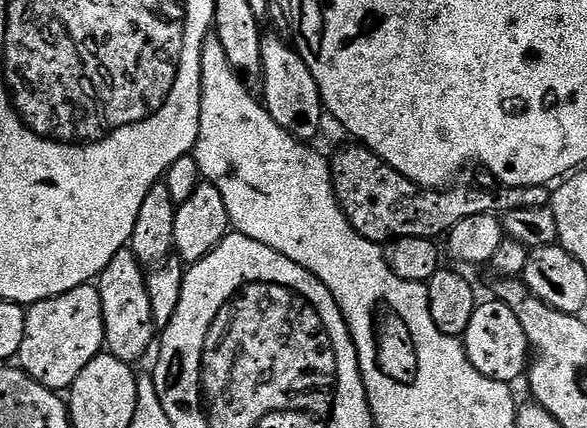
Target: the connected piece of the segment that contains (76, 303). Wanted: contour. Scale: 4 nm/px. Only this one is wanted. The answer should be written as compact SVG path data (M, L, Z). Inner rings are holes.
M96 285L71 288L71 292L34 302L26 309L19 366L39 384L58 392L68 391L79 372L105 349L103 300Z

